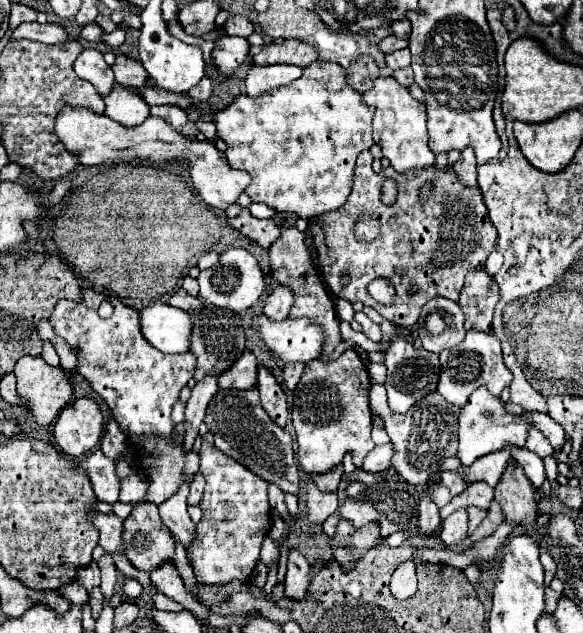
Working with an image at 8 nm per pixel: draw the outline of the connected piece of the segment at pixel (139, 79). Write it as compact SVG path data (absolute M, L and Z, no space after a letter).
M124 55L116 57L112 71L116 75L116 83L122 87L144 87L148 83L146 69L142 65L134 65L134 59L128 59Z

